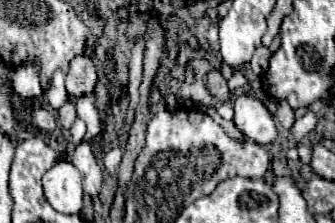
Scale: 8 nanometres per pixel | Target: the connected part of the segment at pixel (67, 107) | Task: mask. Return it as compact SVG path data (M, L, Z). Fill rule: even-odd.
M72 101L65 103L59 110L59 121L62 123L62 127L70 129L72 123L76 121L76 107Z

